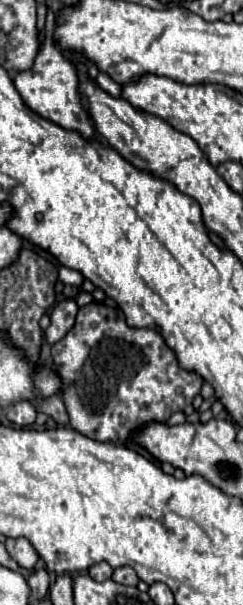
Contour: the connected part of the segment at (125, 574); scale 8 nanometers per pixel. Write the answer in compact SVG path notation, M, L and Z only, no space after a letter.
M119 567L113 573L113 581L121 583L121 585L133 585L135 587L139 583L139 577L137 577L137 573L131 567Z

